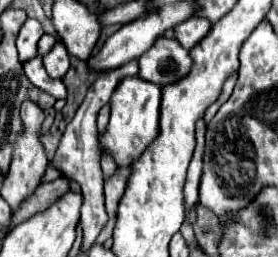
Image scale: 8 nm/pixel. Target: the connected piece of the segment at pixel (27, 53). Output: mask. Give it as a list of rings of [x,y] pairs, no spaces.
[[[26,19],[26,23],[20,29],[18,41],[16,41],[20,63],[28,63],[30,59],[34,59],[38,55],[38,39],[42,33],[44,31],[36,19]]]

